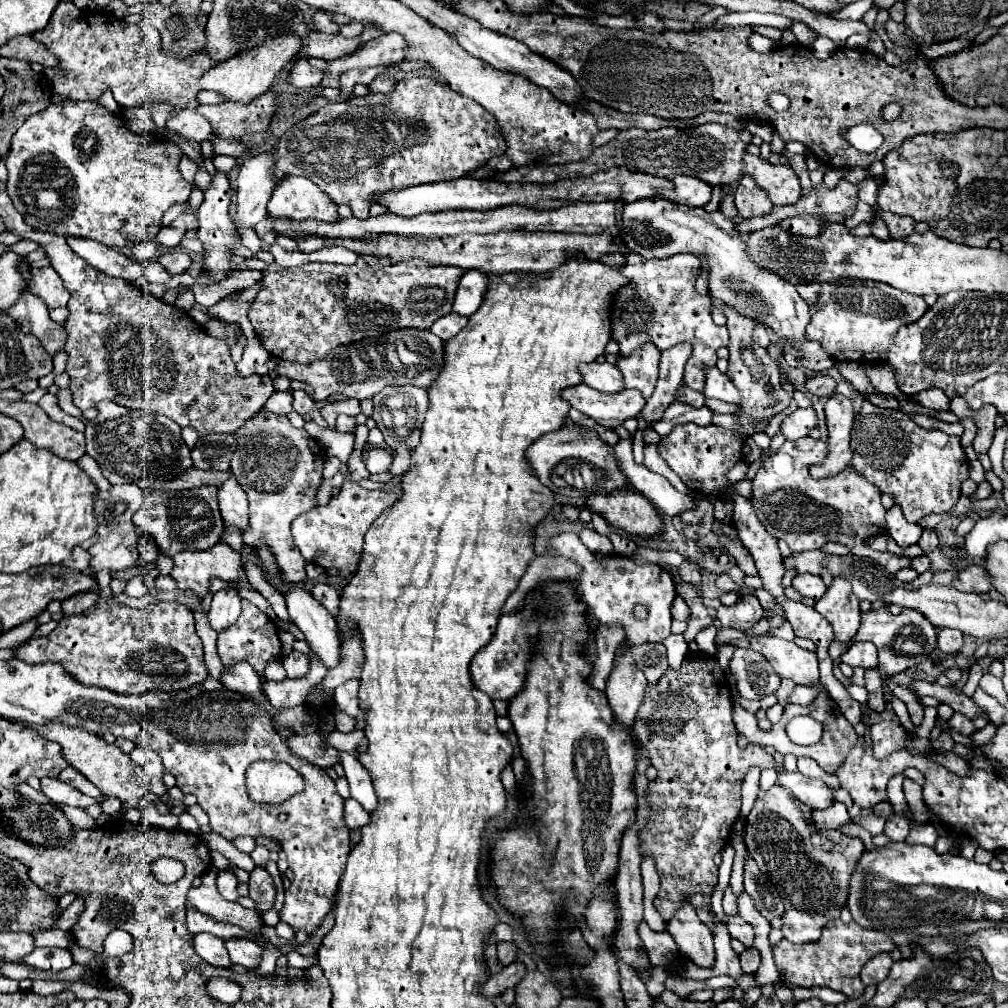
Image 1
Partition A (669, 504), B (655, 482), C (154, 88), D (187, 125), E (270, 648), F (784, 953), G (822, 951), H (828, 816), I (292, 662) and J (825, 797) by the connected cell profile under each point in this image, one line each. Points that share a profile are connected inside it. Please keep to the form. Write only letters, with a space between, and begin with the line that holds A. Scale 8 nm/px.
A B
C
D
E
F G
H
I
J

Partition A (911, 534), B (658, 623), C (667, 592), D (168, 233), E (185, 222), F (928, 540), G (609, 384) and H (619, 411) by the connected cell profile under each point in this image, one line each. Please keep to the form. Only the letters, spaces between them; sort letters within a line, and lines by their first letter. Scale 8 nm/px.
A
B C
D E
F
G
H

